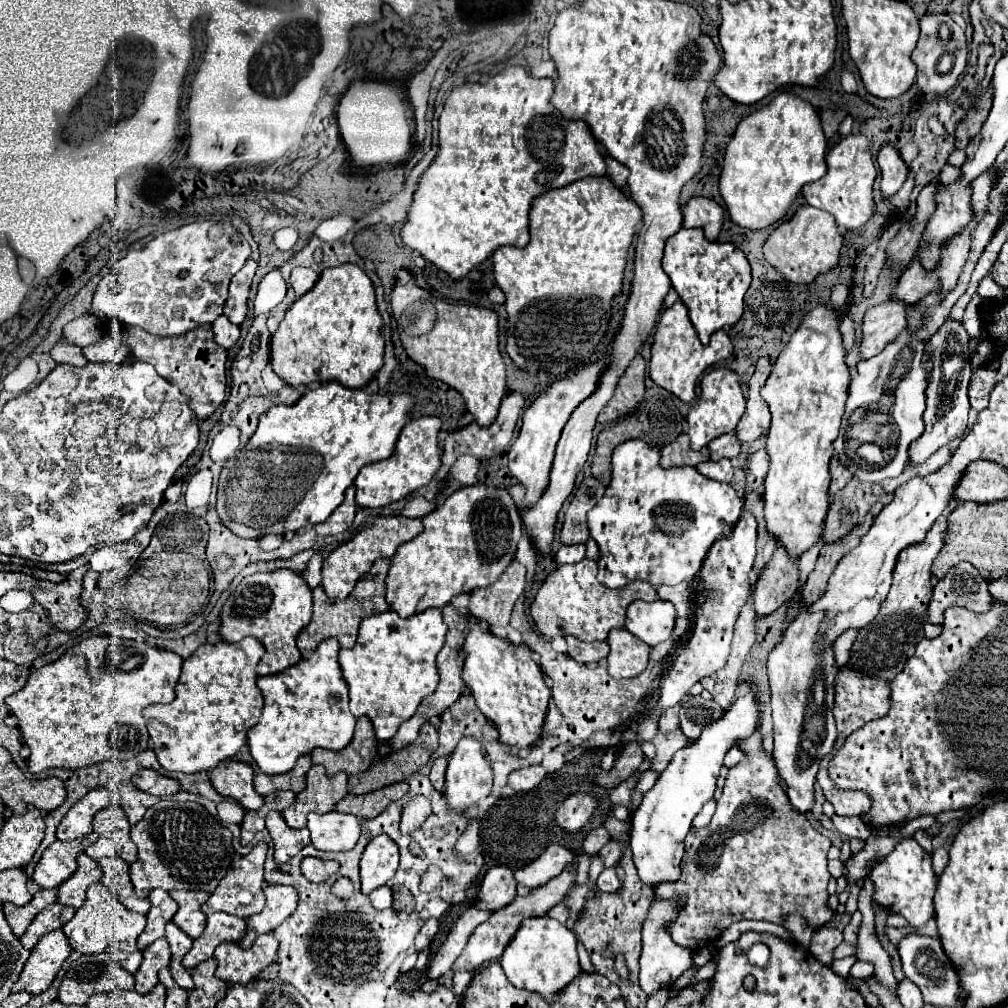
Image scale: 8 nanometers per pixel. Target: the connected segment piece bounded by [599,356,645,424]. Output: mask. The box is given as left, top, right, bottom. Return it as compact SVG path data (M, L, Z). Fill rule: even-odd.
M635 356L631 366L619 380L611 402L599 414L599 422L601 424L615 422L617 418L629 414L643 400L643 394L645 394L645 360L643 356Z

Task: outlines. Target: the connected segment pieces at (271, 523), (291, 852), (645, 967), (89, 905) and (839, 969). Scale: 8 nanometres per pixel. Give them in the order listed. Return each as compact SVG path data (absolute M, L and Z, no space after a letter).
M327 382L307 390L293 406L273 406L259 418L259 426L247 446L235 454L219 476L217 512L231 532L241 538L261 538L265 534L297 532L303 526L325 522L343 502L347 486L353 484L365 464L385 460L393 454L397 436L405 426L405 416L413 408L415 398L405 392L367 394L351 390L339 382Z
M281 812L267 814L267 830L275 842L275 862L283 864L309 844L309 830L293 830L283 820Z
M655 900L649 916L647 916L647 924L643 926L643 952L641 952L641 974L639 974L639 982L641 988L647 996L653 996L659 990L667 990L675 984L675 980L687 972L693 966L693 956L691 950L677 946L671 936L665 932L665 924L675 916L679 904L675 904L675 900Z
M97 882L91 884L87 890L87 898L83 902L83 906L75 912L75 916L63 926L63 934L67 936L69 944L73 950L81 952L81 954L95 954L95 952L103 952L109 946L111 936L111 926L119 924L119 914L123 914L123 910L127 910L117 896L113 896L105 884Z
M851 956L851 958L843 958L843 960L835 960L835 962L831 964L831 968L833 968L835 974L847 978L847 976L849 976L849 968L851 968L853 964L855 964L855 956Z

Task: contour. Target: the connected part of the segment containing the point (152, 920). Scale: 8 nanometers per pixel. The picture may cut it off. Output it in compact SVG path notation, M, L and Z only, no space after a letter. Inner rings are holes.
M155 888L149 894L149 902L151 902L151 910L147 914L147 926L141 932L137 944L141 950L147 948L147 944L155 942L157 938L161 938L165 934L165 924L175 916L177 912L177 902L169 896L169 892Z

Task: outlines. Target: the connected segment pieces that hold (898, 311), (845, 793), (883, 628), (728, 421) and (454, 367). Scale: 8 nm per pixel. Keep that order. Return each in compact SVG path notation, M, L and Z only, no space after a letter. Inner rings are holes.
M885 300L865 312L865 318L861 322L861 358L871 358L879 354L895 336L903 332L907 326L905 322L907 304L903 300Z
M825 768L819 770L817 782L823 788L825 798L829 798L829 802L835 806L837 814L843 816L859 816L869 808L869 796L865 796L865 792L861 790L839 790L827 776Z
M957 500L951 502L949 510L935 522L935 526L927 532L927 538L921 544L909 546L899 554L897 566L893 570L893 584L887 598L881 604L879 614L871 624L859 630L857 640L853 642L849 662L845 666L859 670L861 674L871 674L877 678L885 678L891 682L895 674L903 668L909 656L915 654L915 646L923 640L923 624L925 624L925 610L931 600L931 564L943 548L943 536L947 530L947 516L957 506Z
M715 368L715 370L707 372L701 380L701 396L687 416L687 424L689 424L687 434L691 438L691 448L699 450L699 448L707 446L713 438L735 430L743 412L745 412L745 396L739 386L737 374L729 368Z
M409 280L407 284L397 284L391 294L391 312L397 320L397 330L403 342L405 352L413 362L419 366L425 366L427 374L449 384L451 388L459 390L465 398L467 410L475 416L475 420L481 426L489 426L491 420L497 418L497 410L501 404L501 398L507 394L505 386L505 364L499 354L499 338L497 338L497 314L491 308L479 308L479 306L463 306L463 304L449 304L439 298L425 298L431 296L429 290L415 284L415 280Z

